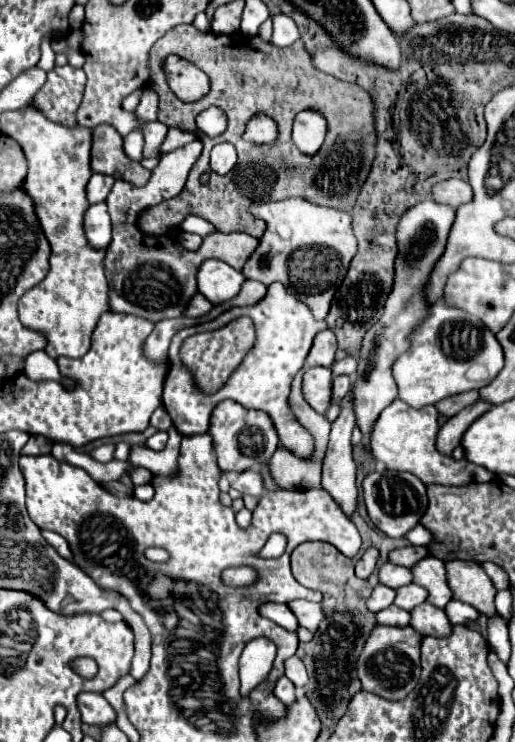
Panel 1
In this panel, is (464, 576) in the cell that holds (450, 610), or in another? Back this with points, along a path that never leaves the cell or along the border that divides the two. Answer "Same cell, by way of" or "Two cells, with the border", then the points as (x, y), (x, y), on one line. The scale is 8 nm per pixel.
Two cells, with the border (452, 600), (462, 601), (463, 603), (467, 603), (467, 605), (471, 605), (471, 607), (474, 607), (477, 611), (480, 611), (481, 615)

